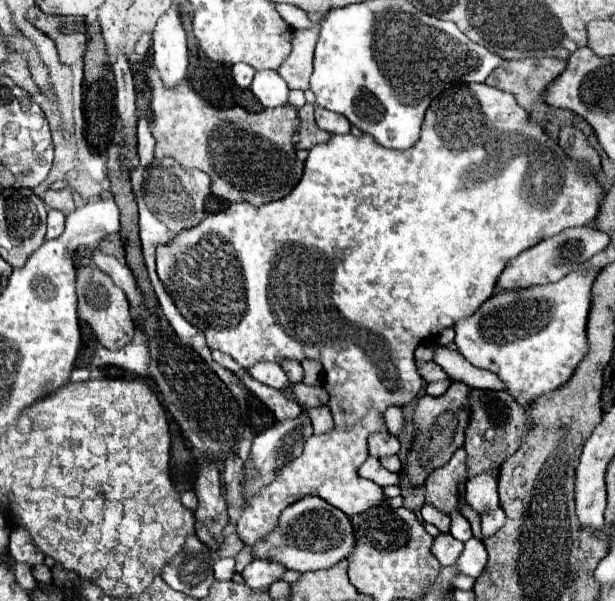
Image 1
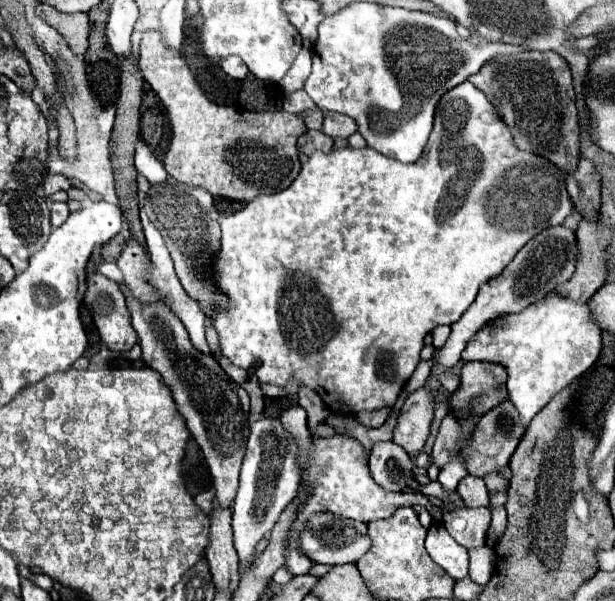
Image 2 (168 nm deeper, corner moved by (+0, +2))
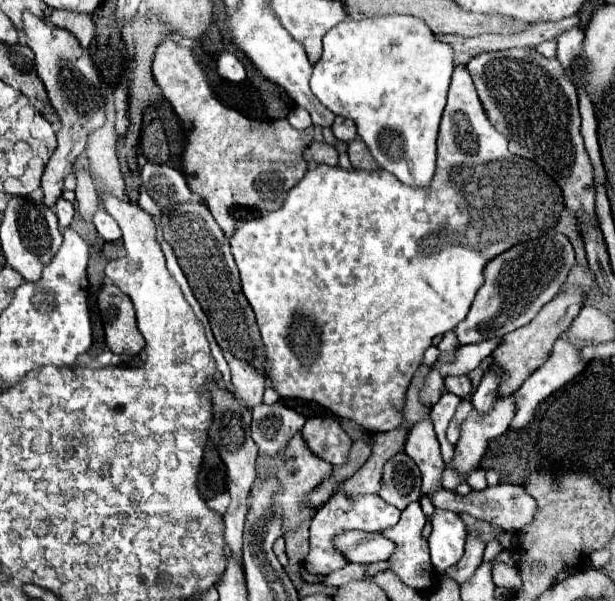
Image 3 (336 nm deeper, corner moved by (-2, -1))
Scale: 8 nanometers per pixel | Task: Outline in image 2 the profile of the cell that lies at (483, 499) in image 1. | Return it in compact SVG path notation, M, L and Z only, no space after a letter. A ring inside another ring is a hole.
M469 508L443 514L443 524L449 534L465 548L475 548L485 544L485 534L491 524L489 508Z

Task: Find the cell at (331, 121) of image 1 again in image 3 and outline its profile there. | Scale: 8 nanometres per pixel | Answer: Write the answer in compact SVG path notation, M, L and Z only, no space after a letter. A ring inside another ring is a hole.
M335 117L335 123L333 123L333 135L345 143L357 139L357 127L351 119L347 117Z

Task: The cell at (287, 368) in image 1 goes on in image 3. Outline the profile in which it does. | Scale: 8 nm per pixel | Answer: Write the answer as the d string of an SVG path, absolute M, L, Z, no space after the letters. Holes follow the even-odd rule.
M313 417L305 423L301 437L313 455L323 457L331 465L347 463L349 449L353 445L351 437L341 429L339 421L333 417Z

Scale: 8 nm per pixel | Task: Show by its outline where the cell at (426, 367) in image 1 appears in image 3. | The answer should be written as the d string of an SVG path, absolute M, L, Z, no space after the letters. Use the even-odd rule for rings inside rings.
M461 375L461 377L447 377L445 379L445 387L447 387L449 393L453 393L453 395L457 395L461 399L471 395L471 389L473 389L471 379L465 377L465 375Z

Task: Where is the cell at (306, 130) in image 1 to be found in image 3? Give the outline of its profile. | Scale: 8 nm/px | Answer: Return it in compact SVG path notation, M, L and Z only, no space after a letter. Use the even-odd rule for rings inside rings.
M311 143L305 149L305 159L309 163L319 163L319 165L331 165L331 167L335 167L337 159L339 159L339 153L337 153L337 149L333 145Z

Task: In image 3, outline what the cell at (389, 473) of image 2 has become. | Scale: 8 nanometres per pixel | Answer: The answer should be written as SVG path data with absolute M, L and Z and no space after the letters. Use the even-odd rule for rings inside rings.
M403 451L397 453L383 469L381 499L397 509L405 509L409 503L421 499L421 473L413 459Z

